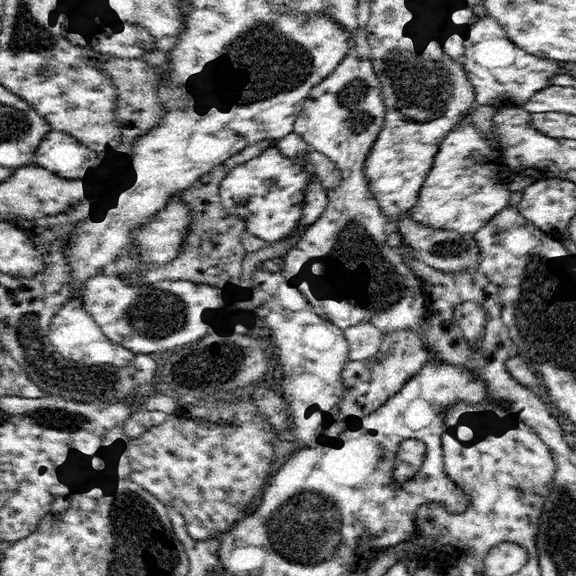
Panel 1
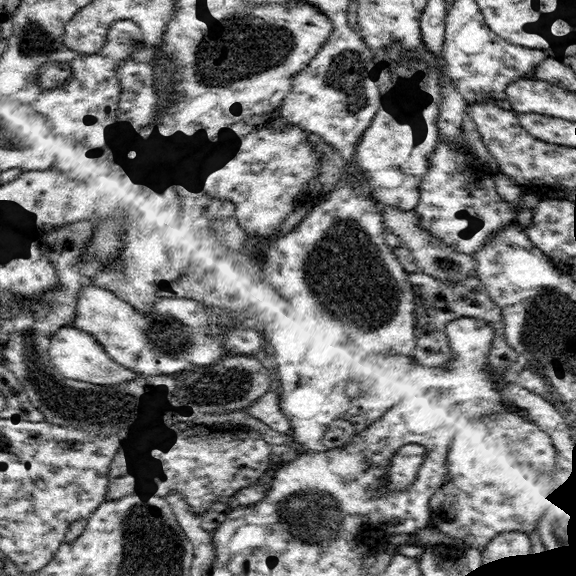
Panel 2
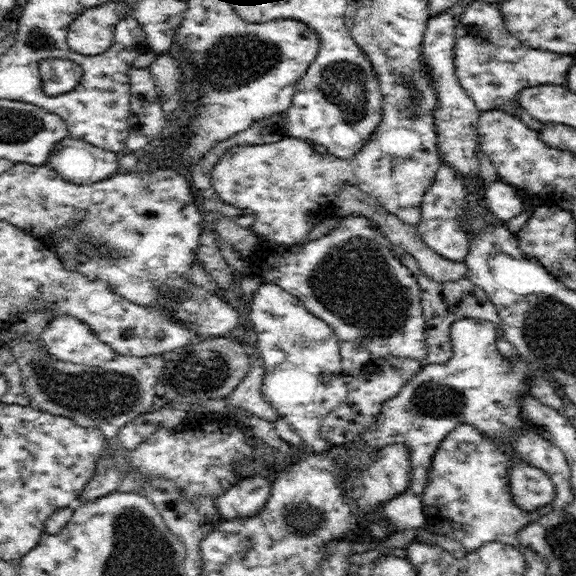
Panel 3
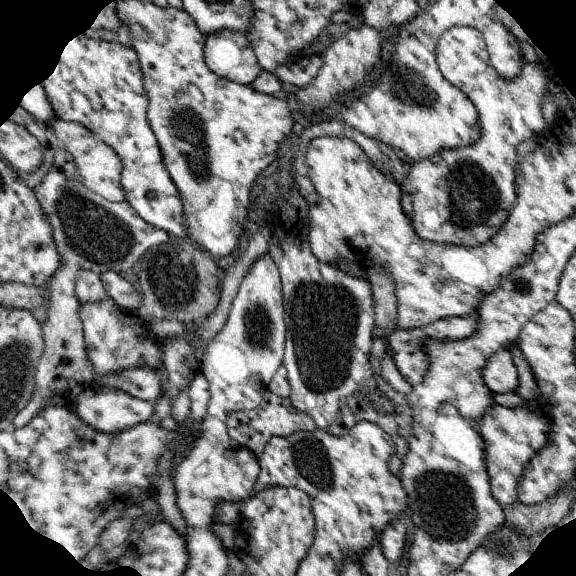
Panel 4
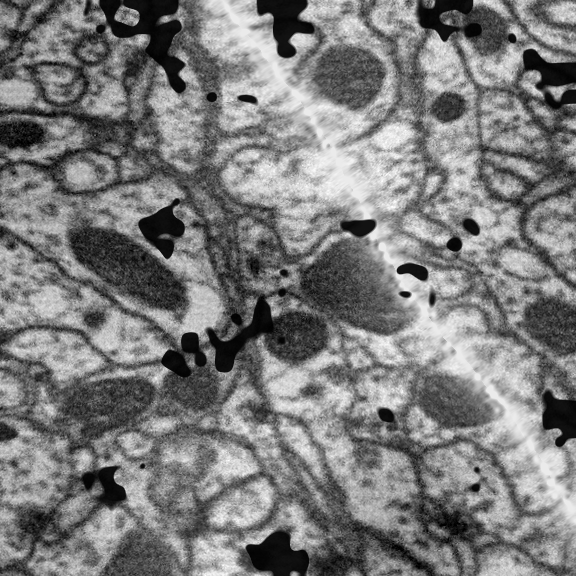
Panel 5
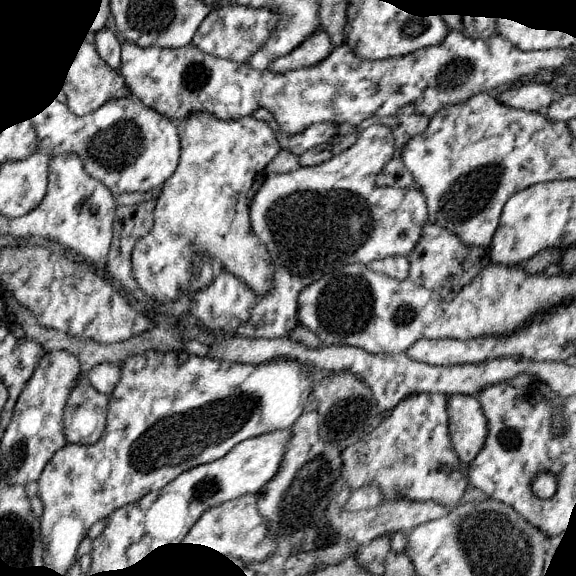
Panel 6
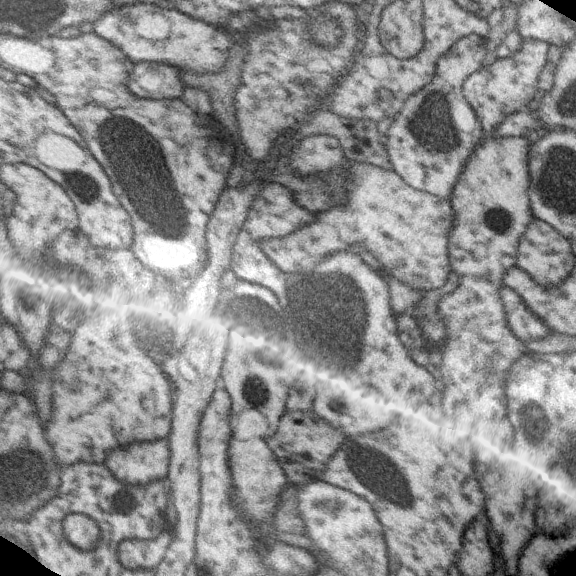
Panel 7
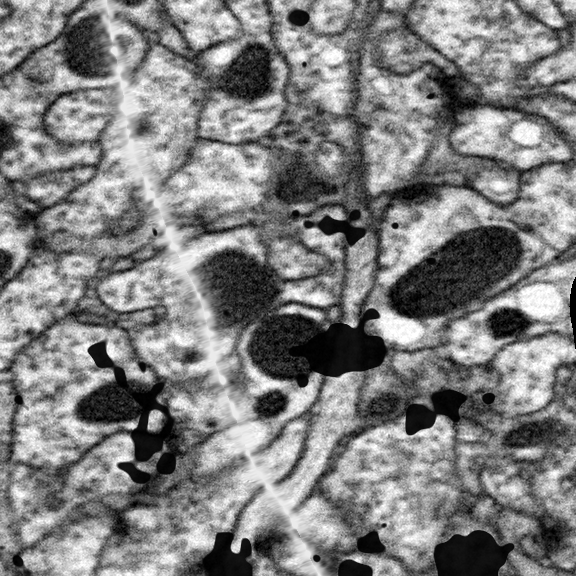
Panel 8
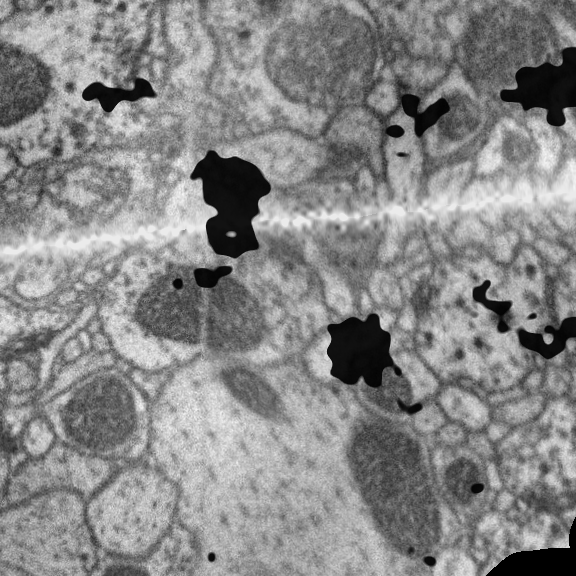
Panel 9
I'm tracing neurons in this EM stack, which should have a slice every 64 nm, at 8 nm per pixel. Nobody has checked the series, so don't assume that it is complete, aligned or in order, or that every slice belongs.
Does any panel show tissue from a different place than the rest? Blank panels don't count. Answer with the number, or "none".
9

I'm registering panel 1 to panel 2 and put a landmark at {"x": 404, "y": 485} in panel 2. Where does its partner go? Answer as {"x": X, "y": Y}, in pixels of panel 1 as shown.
{"x": 397, "y": 490}

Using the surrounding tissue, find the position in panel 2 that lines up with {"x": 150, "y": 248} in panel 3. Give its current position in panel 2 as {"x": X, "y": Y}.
{"x": 153, "y": 255}

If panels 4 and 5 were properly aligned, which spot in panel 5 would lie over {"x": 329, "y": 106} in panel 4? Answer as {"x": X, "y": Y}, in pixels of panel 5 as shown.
{"x": 196, "y": 144}

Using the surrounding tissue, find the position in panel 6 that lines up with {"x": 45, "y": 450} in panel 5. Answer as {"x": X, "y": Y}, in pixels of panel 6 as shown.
{"x": 319, "y": 575}

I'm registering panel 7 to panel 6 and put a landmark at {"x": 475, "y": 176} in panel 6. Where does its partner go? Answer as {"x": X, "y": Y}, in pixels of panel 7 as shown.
{"x": 394, "y": 476}

